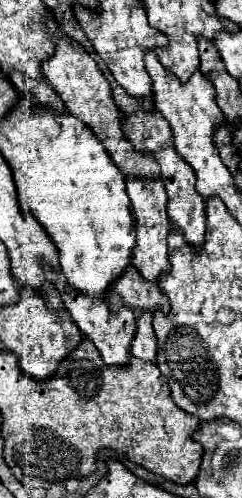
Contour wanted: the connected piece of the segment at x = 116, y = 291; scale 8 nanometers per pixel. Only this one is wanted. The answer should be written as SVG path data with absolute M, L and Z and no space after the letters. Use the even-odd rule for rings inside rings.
M128 265L128 269L124 269L124 273L108 287L106 301L110 309L120 309L128 305L136 311L164 309L164 313L168 313L170 307L170 301L166 293L158 287L158 283L144 279L134 265Z

